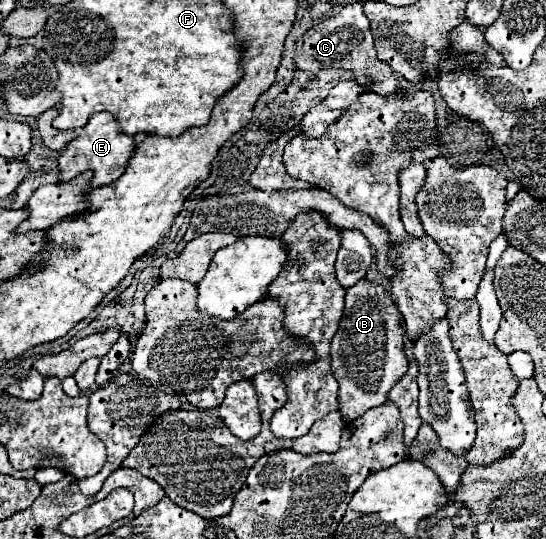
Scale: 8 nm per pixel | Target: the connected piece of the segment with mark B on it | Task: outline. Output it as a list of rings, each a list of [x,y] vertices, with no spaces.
[[[359,280],[347,290],[345,312],[331,340],[331,356],[331,370],[339,382],[339,412],[345,422],[353,422],[367,410],[385,404],[389,390],[407,374],[407,356],[403,354],[399,310],[383,286]]]

